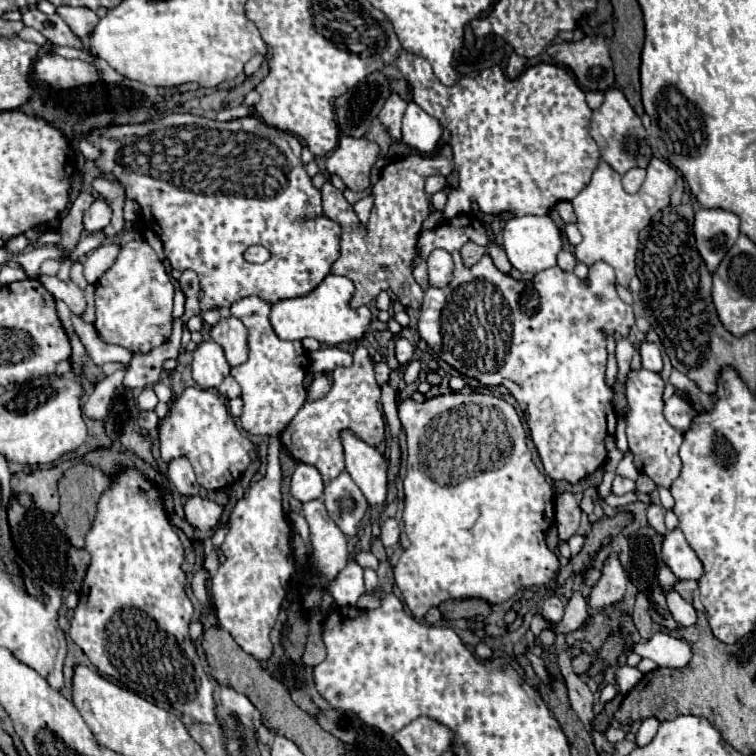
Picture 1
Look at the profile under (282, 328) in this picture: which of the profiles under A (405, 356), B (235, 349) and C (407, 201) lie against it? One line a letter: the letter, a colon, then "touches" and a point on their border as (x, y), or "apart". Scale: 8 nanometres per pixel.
A: apart
B: apart
C: touches (354, 291)

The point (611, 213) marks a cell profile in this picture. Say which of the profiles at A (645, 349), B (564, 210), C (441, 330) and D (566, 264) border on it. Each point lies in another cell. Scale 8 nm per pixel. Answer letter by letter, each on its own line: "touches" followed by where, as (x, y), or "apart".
A: apart
B: touches (573, 211)
C: touches (610, 266)
D: touches (575, 256)

